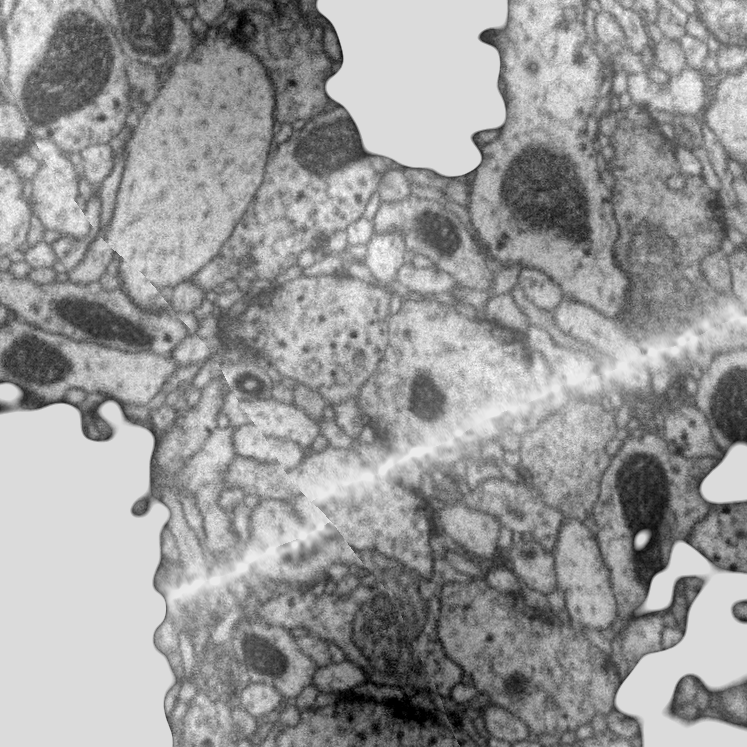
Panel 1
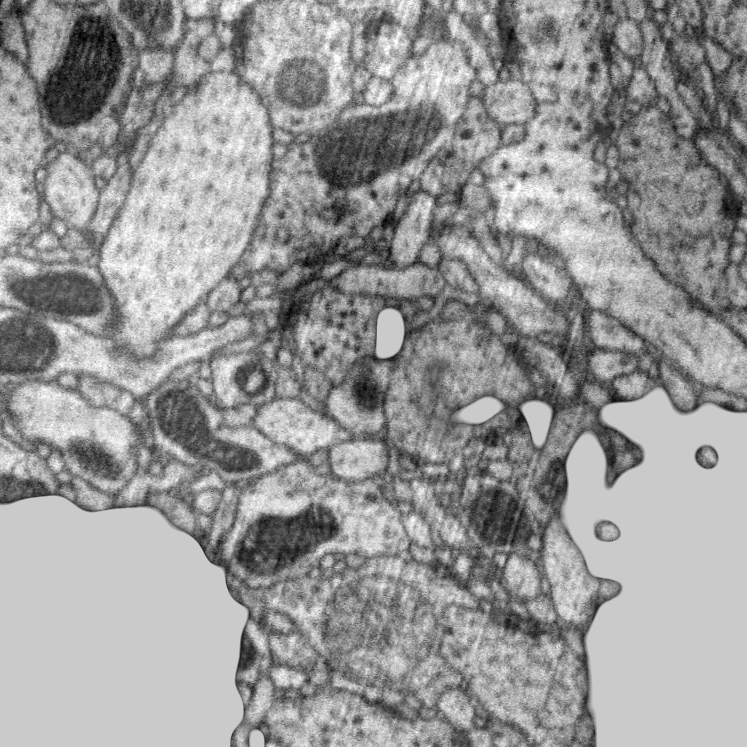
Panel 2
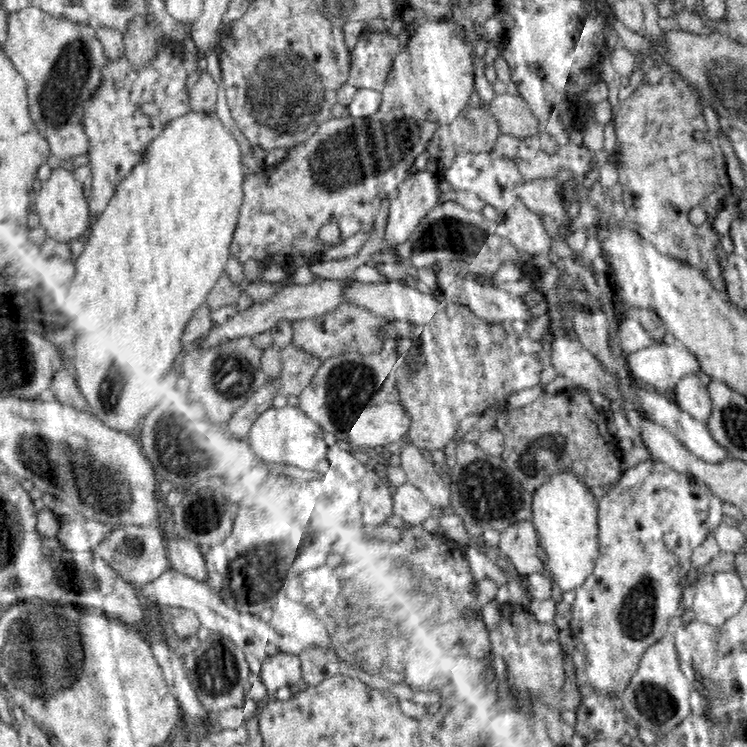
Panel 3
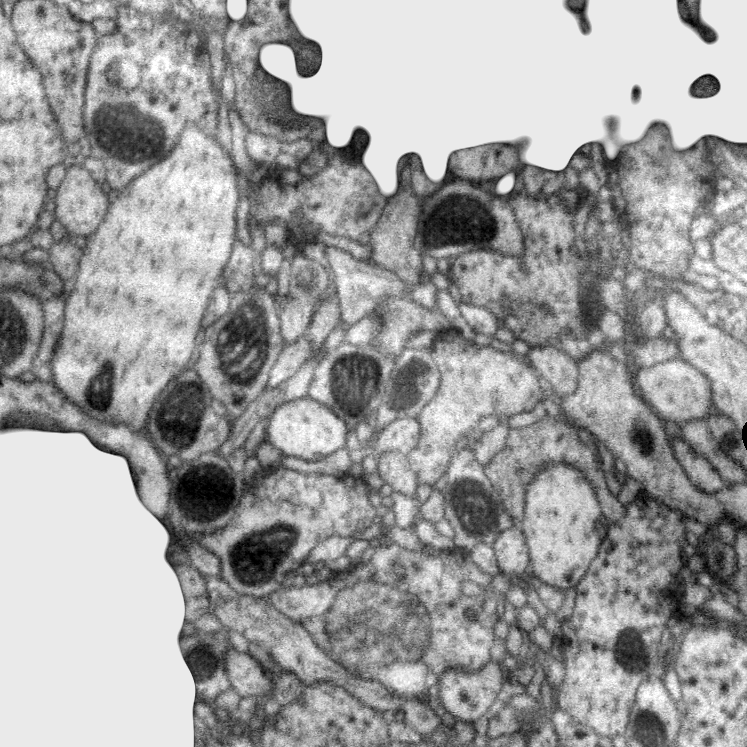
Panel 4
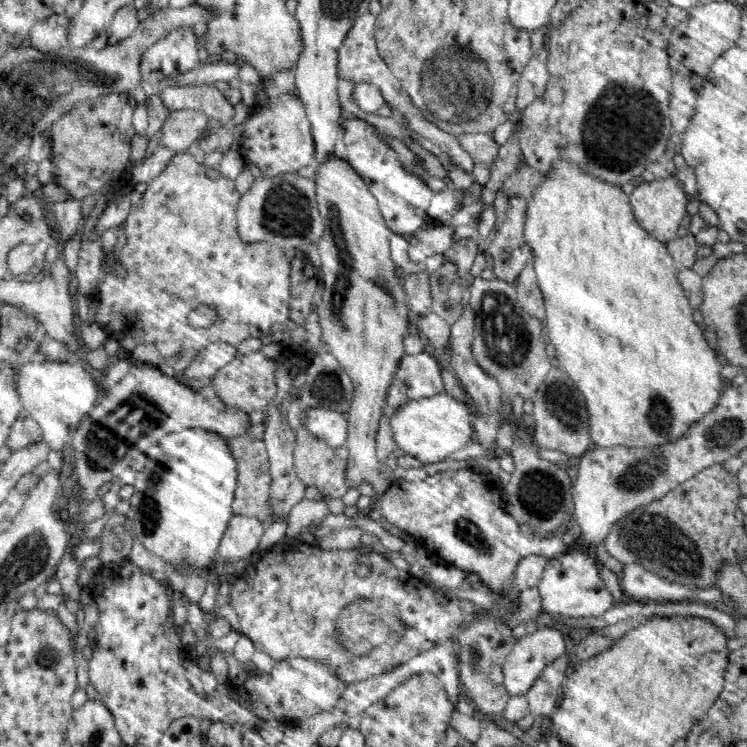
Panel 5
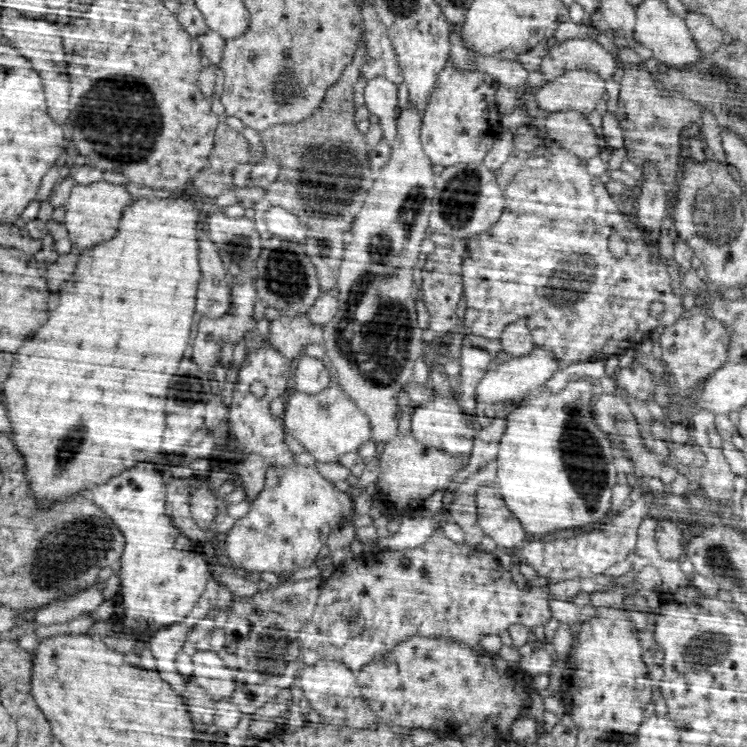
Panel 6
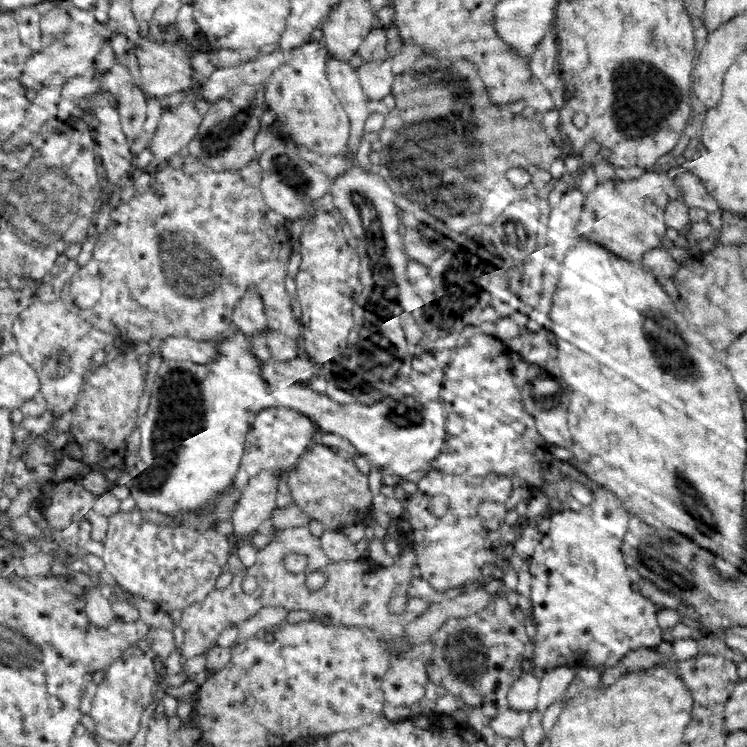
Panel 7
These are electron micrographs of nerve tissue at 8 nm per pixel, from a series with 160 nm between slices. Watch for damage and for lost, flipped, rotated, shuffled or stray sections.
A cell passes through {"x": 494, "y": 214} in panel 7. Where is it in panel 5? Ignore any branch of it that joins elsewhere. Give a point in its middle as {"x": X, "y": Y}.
{"x": 430, "y": 241}

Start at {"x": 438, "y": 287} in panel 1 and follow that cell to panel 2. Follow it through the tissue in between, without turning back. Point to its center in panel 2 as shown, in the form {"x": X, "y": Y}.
{"x": 417, "y": 281}

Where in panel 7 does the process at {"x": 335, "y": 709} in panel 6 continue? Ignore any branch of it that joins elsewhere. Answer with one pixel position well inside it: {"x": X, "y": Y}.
{"x": 404, "y": 682}

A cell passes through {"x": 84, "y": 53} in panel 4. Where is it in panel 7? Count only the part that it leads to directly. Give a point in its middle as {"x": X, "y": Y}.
{"x": 734, "y": 37}

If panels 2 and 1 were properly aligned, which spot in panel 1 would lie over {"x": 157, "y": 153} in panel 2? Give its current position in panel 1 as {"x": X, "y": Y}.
{"x": 139, "y": 146}

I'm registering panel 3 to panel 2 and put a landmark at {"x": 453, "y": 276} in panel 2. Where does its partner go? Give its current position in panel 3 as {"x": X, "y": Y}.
{"x": 440, "y": 286}

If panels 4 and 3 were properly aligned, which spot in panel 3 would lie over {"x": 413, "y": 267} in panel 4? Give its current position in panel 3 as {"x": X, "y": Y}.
{"x": 400, "y": 277}

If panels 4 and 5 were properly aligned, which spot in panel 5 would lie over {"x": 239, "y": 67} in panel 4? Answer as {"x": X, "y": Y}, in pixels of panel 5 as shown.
{"x": 507, "y": 67}

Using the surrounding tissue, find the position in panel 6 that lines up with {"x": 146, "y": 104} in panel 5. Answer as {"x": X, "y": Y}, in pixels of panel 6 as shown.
{"x": 600, "y": 104}

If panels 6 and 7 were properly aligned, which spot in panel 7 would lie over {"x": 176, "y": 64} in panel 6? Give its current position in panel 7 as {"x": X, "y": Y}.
{"x": 582, "y": 57}

